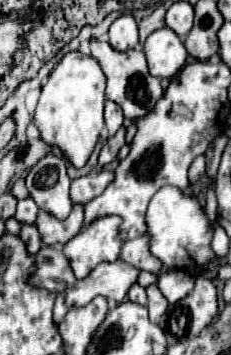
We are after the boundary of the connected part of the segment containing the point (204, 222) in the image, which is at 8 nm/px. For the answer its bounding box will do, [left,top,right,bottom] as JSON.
[145,187,215,273]

